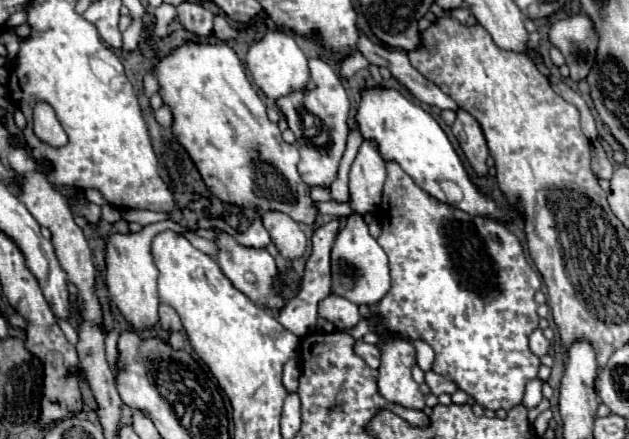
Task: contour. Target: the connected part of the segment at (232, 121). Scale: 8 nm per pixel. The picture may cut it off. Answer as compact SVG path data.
M188 40L170 54L158 58L158 62L154 64L154 76L160 84L160 96L164 104L170 108L174 116L172 136L184 146L194 166L198 168L206 188L214 196L218 196L222 202L238 204L244 208L264 208L284 212L292 216L296 222L304 224L314 222L318 210L310 198L310 186L304 184L298 174L300 152L296 146L286 144L282 140L278 126L268 120L264 102L250 84L236 52L226 42L222 46L222 44Z

